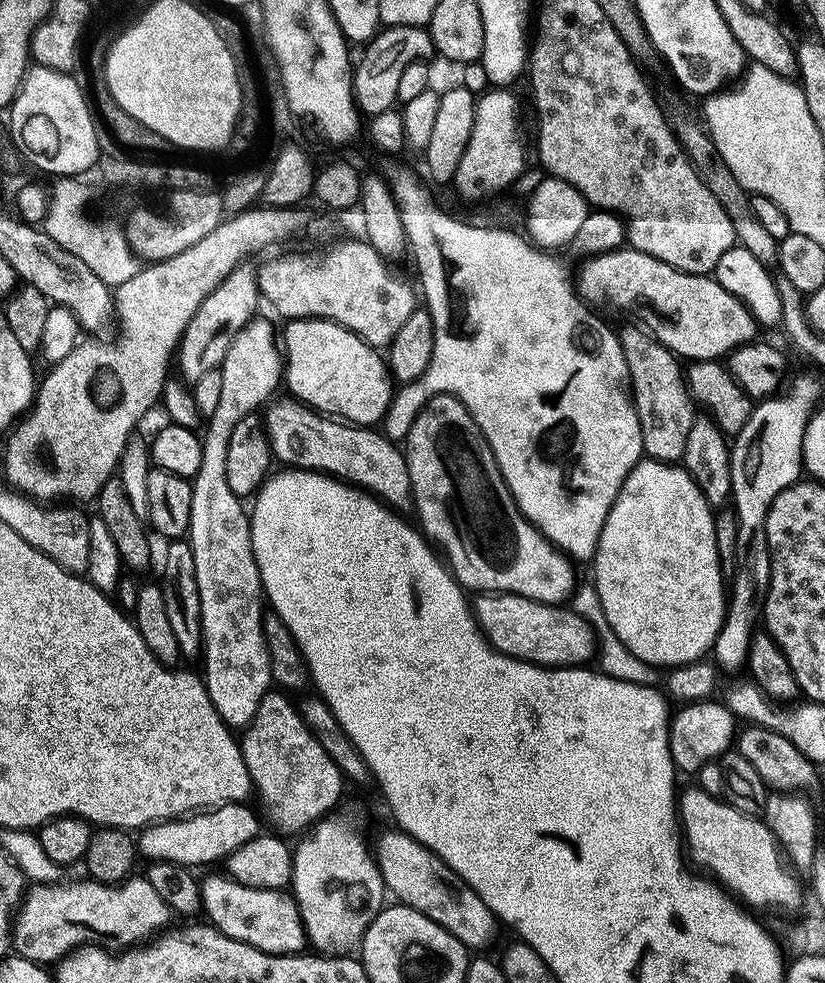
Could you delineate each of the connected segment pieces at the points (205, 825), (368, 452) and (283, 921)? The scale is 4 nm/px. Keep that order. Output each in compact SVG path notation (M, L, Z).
M247 803L224 804L207 814L193 814L179 820L166 820L143 829L138 836L138 852L146 861L180 864L189 870L197 870L203 864L227 862L232 855L262 835L260 820L248 809Z
M295 398L287 399L277 399L267 409L269 412L266 415L272 455L279 463L280 460L284 463L281 465L292 470L322 472L326 476L335 476L345 484L372 493L376 499L383 500L393 510L413 507L408 458L399 443L389 440L383 431L325 416L314 408L305 408Z
M208 876L200 884L203 915L208 916L207 923L217 928L226 938L234 938L243 944L254 946L271 956L298 956L309 947L308 932L300 921L300 908L295 899L287 891L272 891L270 889L250 889L240 885L232 876Z

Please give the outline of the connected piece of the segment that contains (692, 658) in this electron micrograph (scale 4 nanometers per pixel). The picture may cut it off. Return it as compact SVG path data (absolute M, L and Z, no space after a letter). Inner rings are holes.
M647 458L641 459L640 463L628 477L620 491L620 497L612 507L612 512L608 516L608 521L604 527L604 533L600 539L600 548L596 552L594 561L596 567L596 579L594 585L599 594L604 607L606 618L609 619L610 626L613 627L614 634L633 652L642 662L651 664L659 670L671 670L673 668L685 668L688 664L699 664L705 659L704 656L717 647L720 631L724 625L724 620L728 617L729 589L726 587L726 577L720 565L720 555L718 554L718 542L716 541L716 516L713 505L708 503L708 499L698 490L694 478L682 466L675 464L663 464L657 460Z

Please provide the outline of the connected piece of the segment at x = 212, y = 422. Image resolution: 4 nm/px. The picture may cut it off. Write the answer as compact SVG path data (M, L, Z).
M254 319L240 331L238 338L234 338L234 346L230 346L230 354L226 354L226 362L220 369L220 374L223 383L222 400L218 410L207 421L208 433L203 433L202 436L202 470L198 470L195 480L192 481L194 502L190 543L194 550L194 562L198 566L198 594L202 596L204 683L208 685L210 702L214 702L224 723L233 730L246 730L254 722L258 706L262 706L264 699L273 691L274 683L270 652L267 650L264 633L266 597L252 545L252 521L249 509L244 509L245 501L236 496L234 490L230 490L230 482L226 478L226 457L230 454L230 438L234 430L238 430L238 422L248 416L257 415L261 411L259 408L263 409L277 395L275 392L282 388L282 381L286 376L286 360L278 343L278 332L272 329L270 321Z

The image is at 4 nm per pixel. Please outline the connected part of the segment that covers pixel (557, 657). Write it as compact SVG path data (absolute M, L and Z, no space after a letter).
M480 594L475 597L474 611L480 630L496 651L540 668L575 668L588 666L597 659L597 636L595 629L571 607L539 604L530 598L507 594Z

